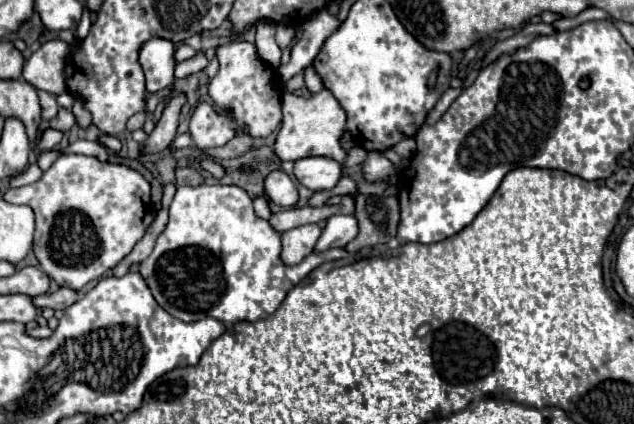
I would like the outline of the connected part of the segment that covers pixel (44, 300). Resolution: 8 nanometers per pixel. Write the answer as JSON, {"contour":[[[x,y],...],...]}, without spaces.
{"contour":[[[61,287],[57,293],[43,293],[43,295],[33,297],[33,303],[35,303],[37,309],[51,307],[53,311],[57,311],[57,309],[67,309],[67,307],[73,305],[77,299],[79,299],[79,295],[77,295],[73,289]]]}

